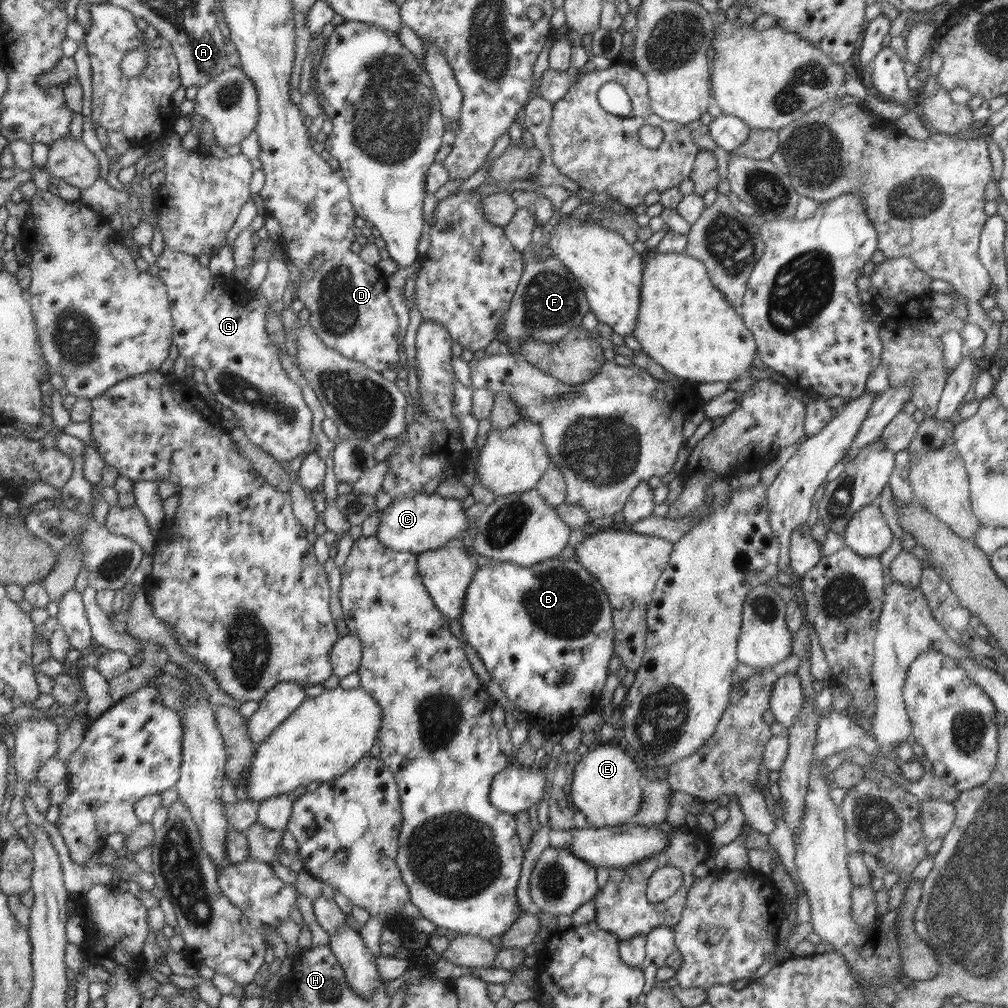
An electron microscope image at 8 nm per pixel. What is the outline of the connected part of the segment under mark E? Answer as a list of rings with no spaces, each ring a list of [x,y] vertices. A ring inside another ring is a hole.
[[[601,746],[588,748],[588,754],[581,756],[574,768],[570,794],[572,802],[592,826],[604,828],[604,826],[616,826],[630,824],[633,816],[637,814],[643,800],[643,789],[638,780],[642,775],[642,769],[638,768],[633,757],[620,746]]]

